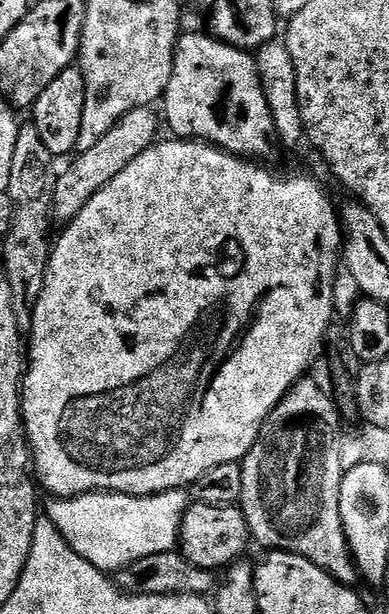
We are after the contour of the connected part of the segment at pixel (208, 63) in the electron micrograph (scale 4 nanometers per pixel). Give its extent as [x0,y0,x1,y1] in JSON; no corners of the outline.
[163,34,279,161]

